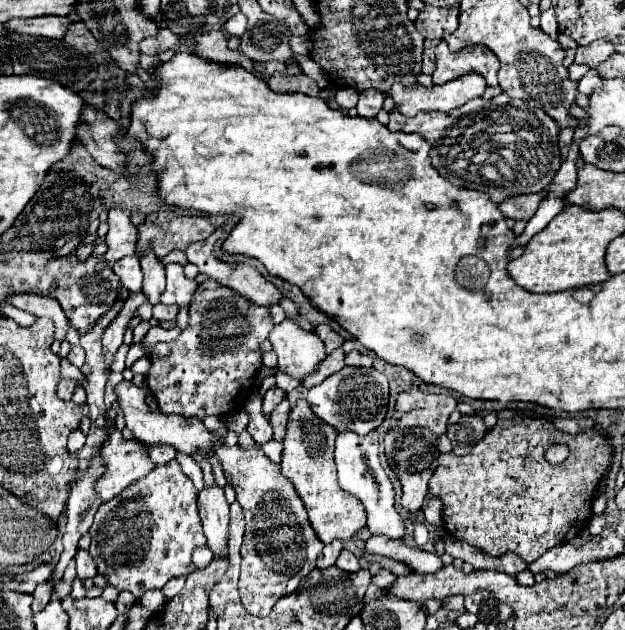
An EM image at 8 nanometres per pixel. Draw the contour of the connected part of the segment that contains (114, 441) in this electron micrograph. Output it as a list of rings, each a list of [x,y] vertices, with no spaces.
[[[118,429],[108,435],[102,447],[102,457],[106,461],[106,473],[96,481],[96,491],[104,501],[110,501],[122,489],[156,467],[156,463],[148,457],[148,447],[136,439],[126,441]]]

